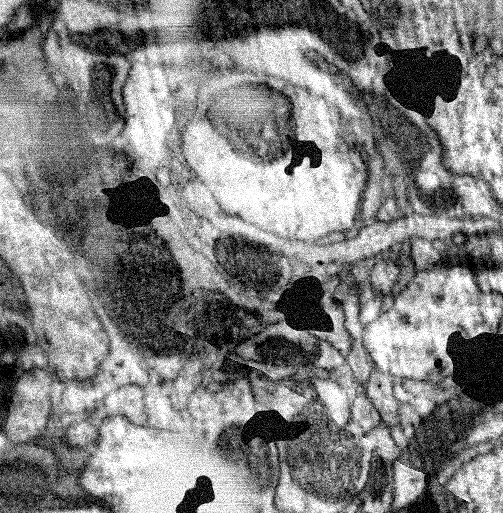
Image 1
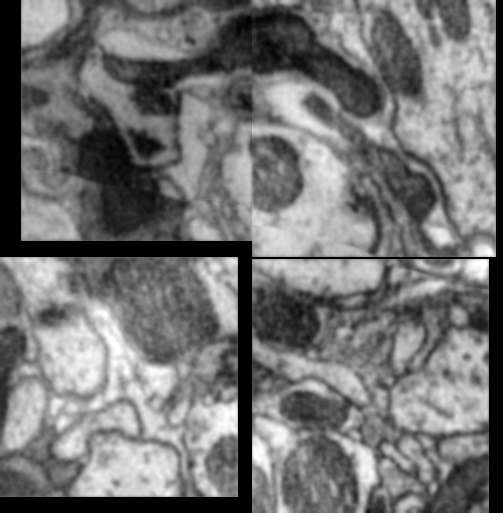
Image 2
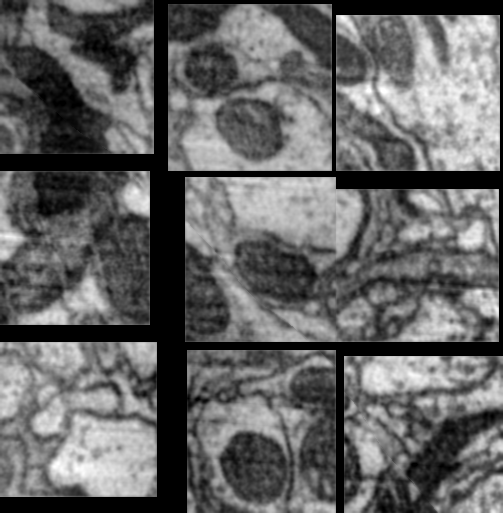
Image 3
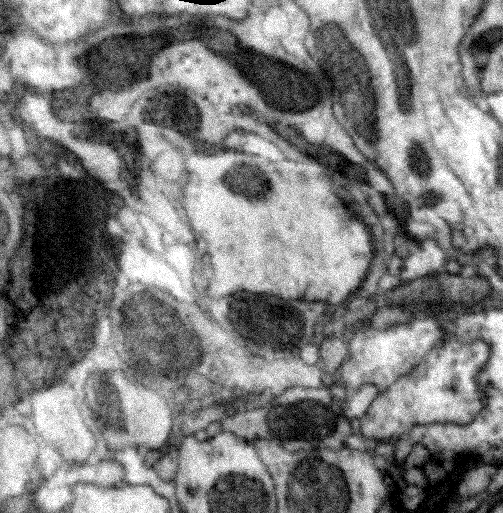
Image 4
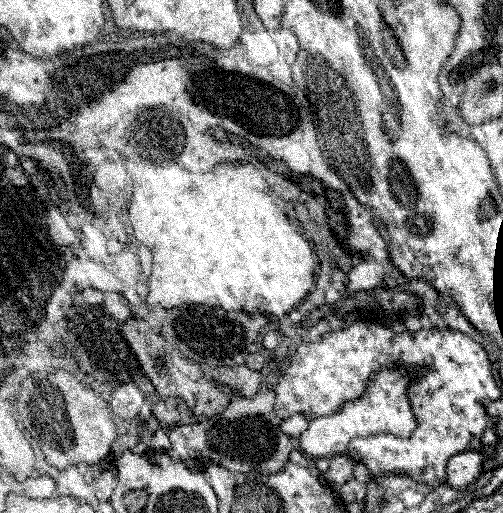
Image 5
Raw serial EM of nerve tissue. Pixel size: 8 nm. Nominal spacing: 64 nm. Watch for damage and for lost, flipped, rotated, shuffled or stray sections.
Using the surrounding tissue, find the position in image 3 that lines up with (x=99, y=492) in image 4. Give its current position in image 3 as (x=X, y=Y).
(x=86, y=426)

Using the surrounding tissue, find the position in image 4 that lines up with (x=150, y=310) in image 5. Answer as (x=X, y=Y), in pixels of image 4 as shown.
(x=205, y=301)

